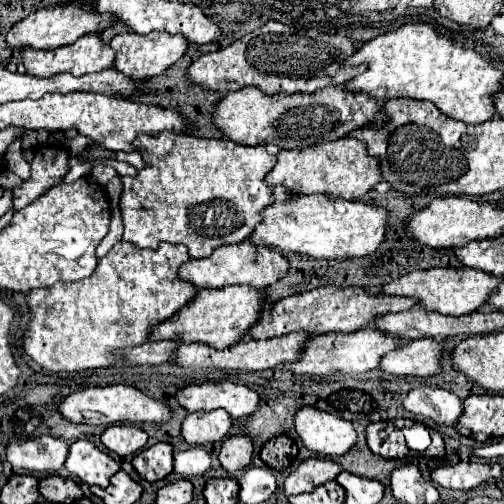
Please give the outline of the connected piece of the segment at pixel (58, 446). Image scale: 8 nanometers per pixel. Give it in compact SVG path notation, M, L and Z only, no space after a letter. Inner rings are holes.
M38 436L30 440L12 442L6 448L6 458L16 472L52 476L64 466L68 458L68 444L54 436Z

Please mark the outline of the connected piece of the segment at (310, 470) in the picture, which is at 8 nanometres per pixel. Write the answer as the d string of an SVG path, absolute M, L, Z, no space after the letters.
M310 458L302 462L284 482L286 496L314 492L320 484L334 480L342 472L342 466L328 458Z

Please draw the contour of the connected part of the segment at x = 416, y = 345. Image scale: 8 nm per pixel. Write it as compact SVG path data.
M420 338L400 344L380 360L380 370L394 376L434 376L440 372L442 342Z

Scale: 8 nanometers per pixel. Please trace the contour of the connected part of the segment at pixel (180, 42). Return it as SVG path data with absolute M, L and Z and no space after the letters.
M122 32L110 40L110 46L116 50L116 70L132 76L134 80L144 80L162 74L168 66L172 66L188 48L188 40L178 34L166 32L150 32L150 34L136 34L136 32Z

